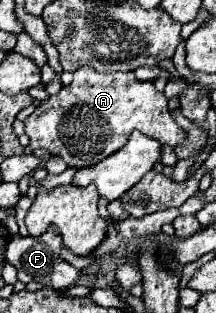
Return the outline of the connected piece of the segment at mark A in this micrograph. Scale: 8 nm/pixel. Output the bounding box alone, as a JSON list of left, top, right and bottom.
[25,66,185,168]

